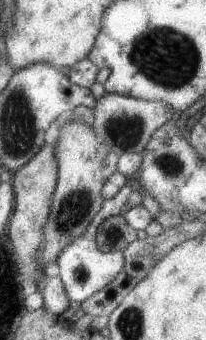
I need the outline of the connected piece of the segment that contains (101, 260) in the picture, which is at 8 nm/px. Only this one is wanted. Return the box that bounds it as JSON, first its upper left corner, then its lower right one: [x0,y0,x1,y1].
[55,183,132,303]

